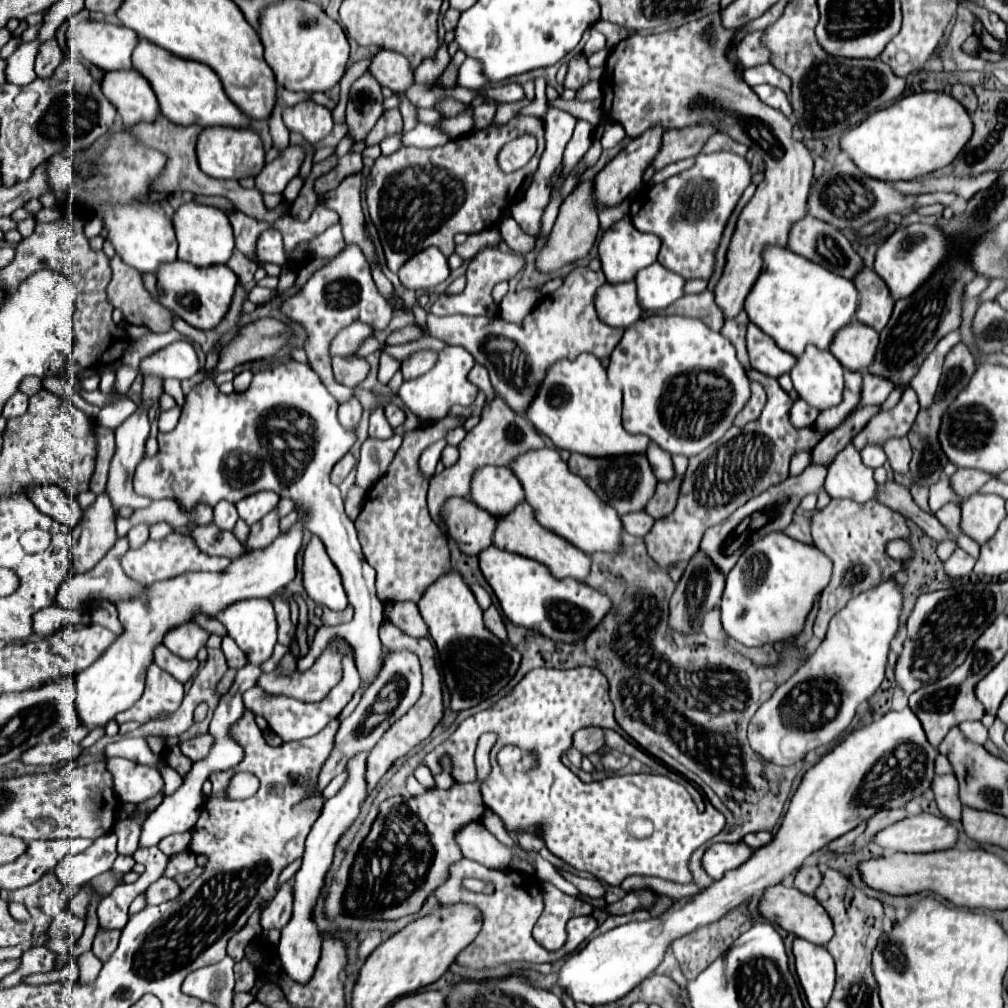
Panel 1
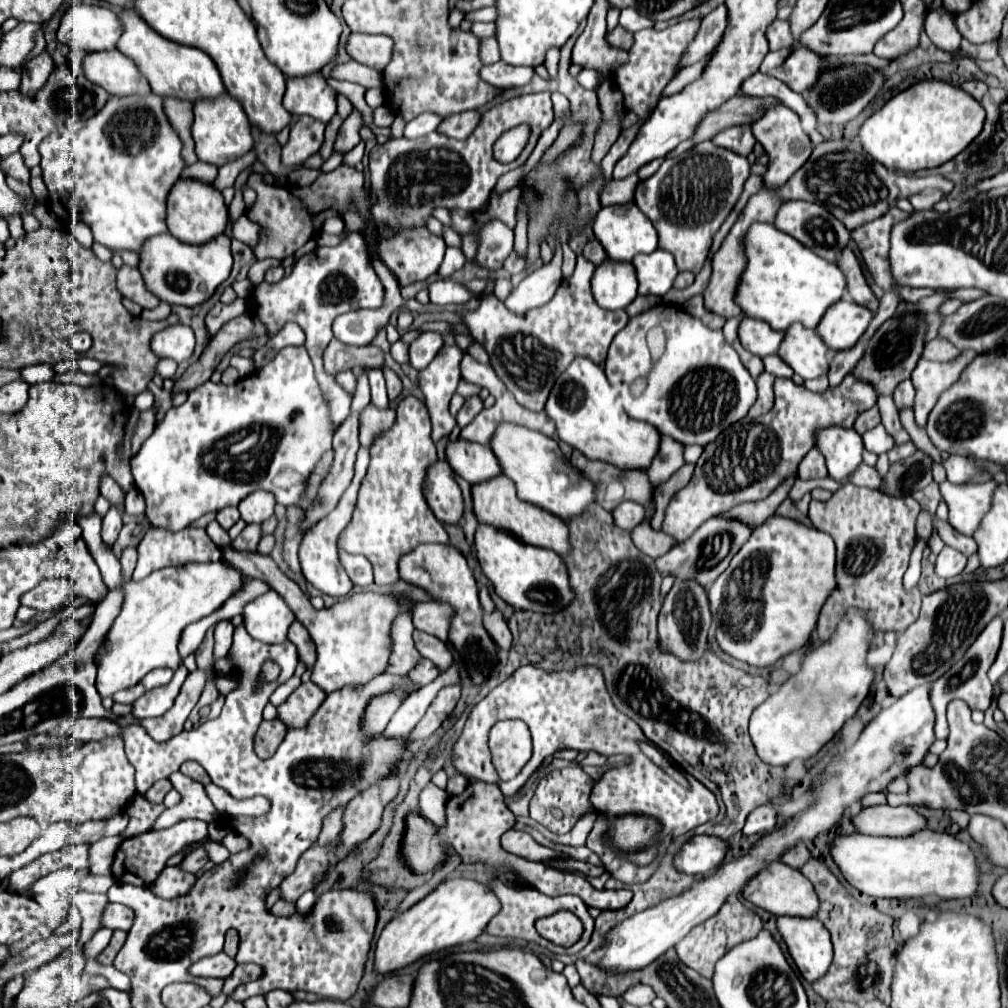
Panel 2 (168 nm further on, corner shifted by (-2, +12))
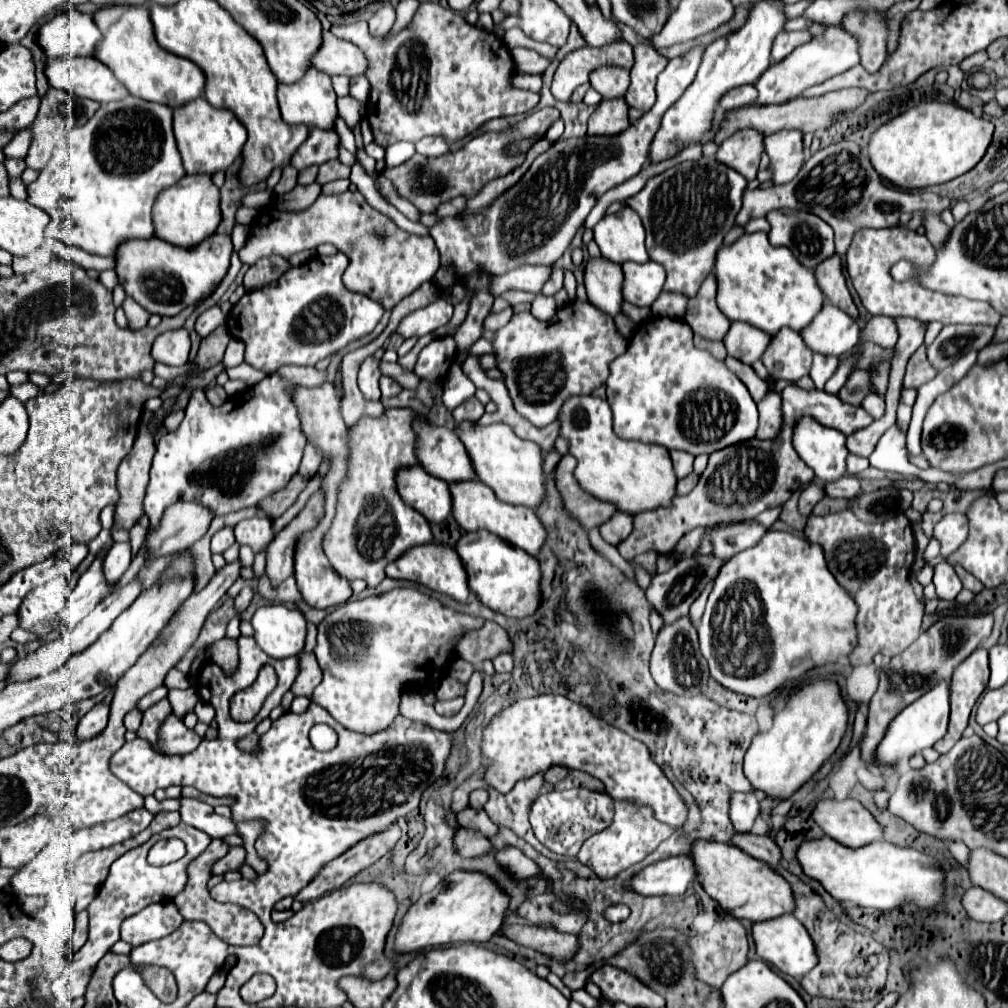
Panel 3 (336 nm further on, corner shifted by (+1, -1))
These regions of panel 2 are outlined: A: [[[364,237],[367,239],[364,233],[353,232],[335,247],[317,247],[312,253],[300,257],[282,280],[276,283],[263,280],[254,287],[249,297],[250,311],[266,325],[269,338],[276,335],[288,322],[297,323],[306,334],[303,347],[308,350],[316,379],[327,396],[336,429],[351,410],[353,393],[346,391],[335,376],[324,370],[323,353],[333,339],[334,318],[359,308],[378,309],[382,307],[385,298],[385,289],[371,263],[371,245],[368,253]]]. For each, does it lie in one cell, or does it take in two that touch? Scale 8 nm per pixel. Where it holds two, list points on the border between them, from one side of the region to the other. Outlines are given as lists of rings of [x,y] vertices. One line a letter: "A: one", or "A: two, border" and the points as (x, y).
A: one

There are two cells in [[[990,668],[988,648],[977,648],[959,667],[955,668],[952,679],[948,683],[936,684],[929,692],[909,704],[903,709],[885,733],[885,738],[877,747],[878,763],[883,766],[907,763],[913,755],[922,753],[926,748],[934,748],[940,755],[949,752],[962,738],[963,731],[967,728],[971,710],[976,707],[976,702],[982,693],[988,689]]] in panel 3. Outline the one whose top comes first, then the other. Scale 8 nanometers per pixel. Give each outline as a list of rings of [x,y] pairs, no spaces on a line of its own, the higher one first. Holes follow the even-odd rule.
[[[985,646],[977,648],[959,667],[955,668],[950,683],[950,720],[948,722],[948,730],[945,736],[938,740],[932,748],[940,755],[949,752],[955,747],[957,741],[962,738],[963,731],[967,728],[971,710],[976,707],[976,702],[982,693],[988,689],[988,680],[990,680],[990,668],[988,648]]]
[[[939,683],[934,688],[930,688],[929,692],[909,704],[903,709],[893,722],[889,724],[889,728],[885,733],[885,738],[877,747],[878,763],[883,766],[899,765],[907,763],[908,759],[912,759],[913,755],[922,753],[922,750],[933,747],[938,740],[941,740],[948,730],[948,722],[950,720],[950,683]]]

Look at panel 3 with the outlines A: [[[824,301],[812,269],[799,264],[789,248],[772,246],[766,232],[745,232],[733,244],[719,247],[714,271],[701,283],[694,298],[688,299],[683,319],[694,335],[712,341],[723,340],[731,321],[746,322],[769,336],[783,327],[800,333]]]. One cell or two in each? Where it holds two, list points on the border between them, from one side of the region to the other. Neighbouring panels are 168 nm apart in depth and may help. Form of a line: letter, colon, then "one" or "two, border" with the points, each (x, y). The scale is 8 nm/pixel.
A: two, border (713, 272), (716, 281), (716, 305), (730, 321)

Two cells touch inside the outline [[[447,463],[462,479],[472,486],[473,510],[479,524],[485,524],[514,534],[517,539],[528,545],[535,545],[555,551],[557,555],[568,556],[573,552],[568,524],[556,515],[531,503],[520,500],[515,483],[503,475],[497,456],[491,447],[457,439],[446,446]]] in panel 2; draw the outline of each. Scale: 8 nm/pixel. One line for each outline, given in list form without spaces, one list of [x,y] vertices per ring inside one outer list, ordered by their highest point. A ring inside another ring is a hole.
[[[457,439],[446,446],[447,463],[471,486],[491,482],[503,475],[497,456],[491,447]]]
[[[505,475],[485,482],[479,486],[472,486],[471,497],[473,510],[479,524],[485,524],[514,534],[517,539],[528,545],[535,545],[555,551],[557,555],[568,556],[573,552],[571,535],[568,524],[556,515],[545,511],[531,503],[520,500],[515,483]]]

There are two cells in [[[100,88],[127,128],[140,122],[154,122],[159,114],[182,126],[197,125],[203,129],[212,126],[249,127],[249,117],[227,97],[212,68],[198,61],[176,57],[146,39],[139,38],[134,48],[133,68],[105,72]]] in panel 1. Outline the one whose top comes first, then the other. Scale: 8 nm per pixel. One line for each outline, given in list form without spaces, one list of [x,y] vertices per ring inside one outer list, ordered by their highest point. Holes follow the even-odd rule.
[[[139,38],[133,52],[132,69],[139,71],[148,80],[157,95],[160,114],[167,117],[171,123],[182,126],[197,125],[203,129],[212,126],[235,129],[249,127],[249,117],[232,103],[216,72],[204,63],[176,57],[170,51],[154,45],[154,42]]]
[[[136,69],[105,72],[100,88],[127,128],[140,122],[154,122],[160,114],[157,95]]]

